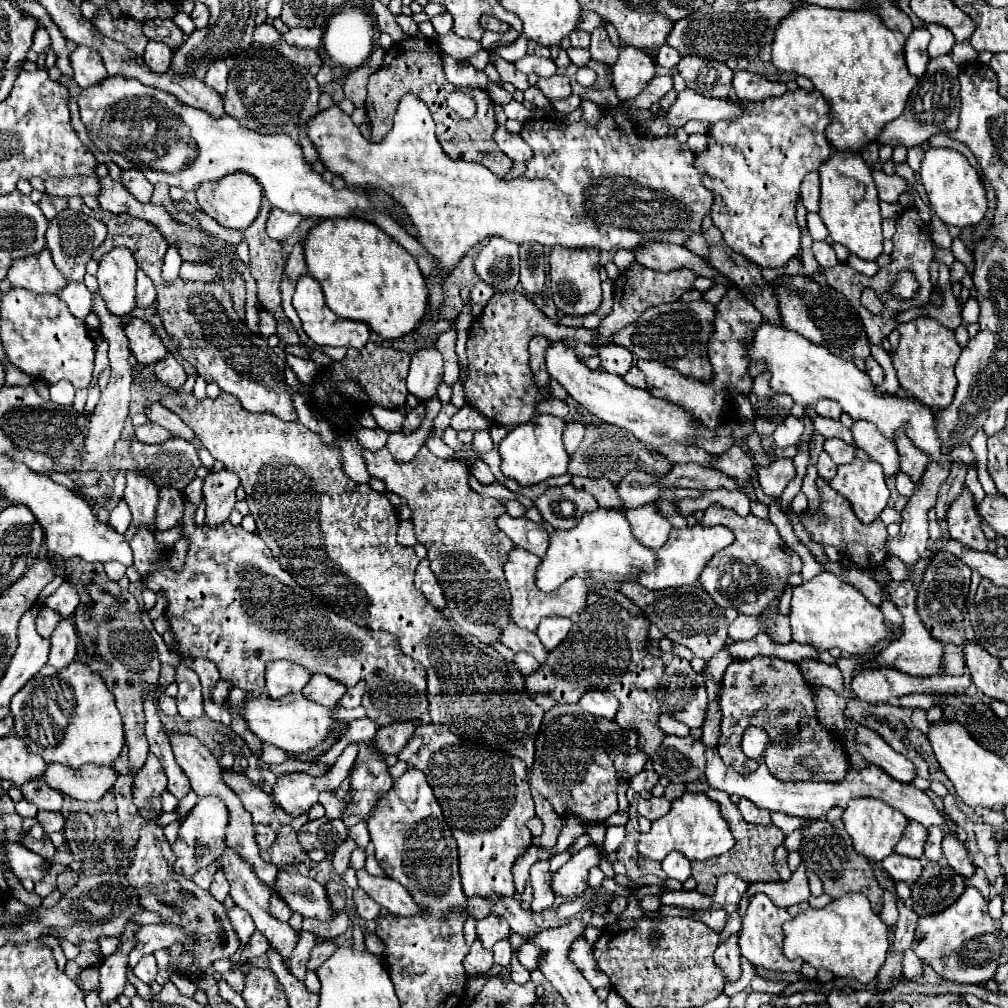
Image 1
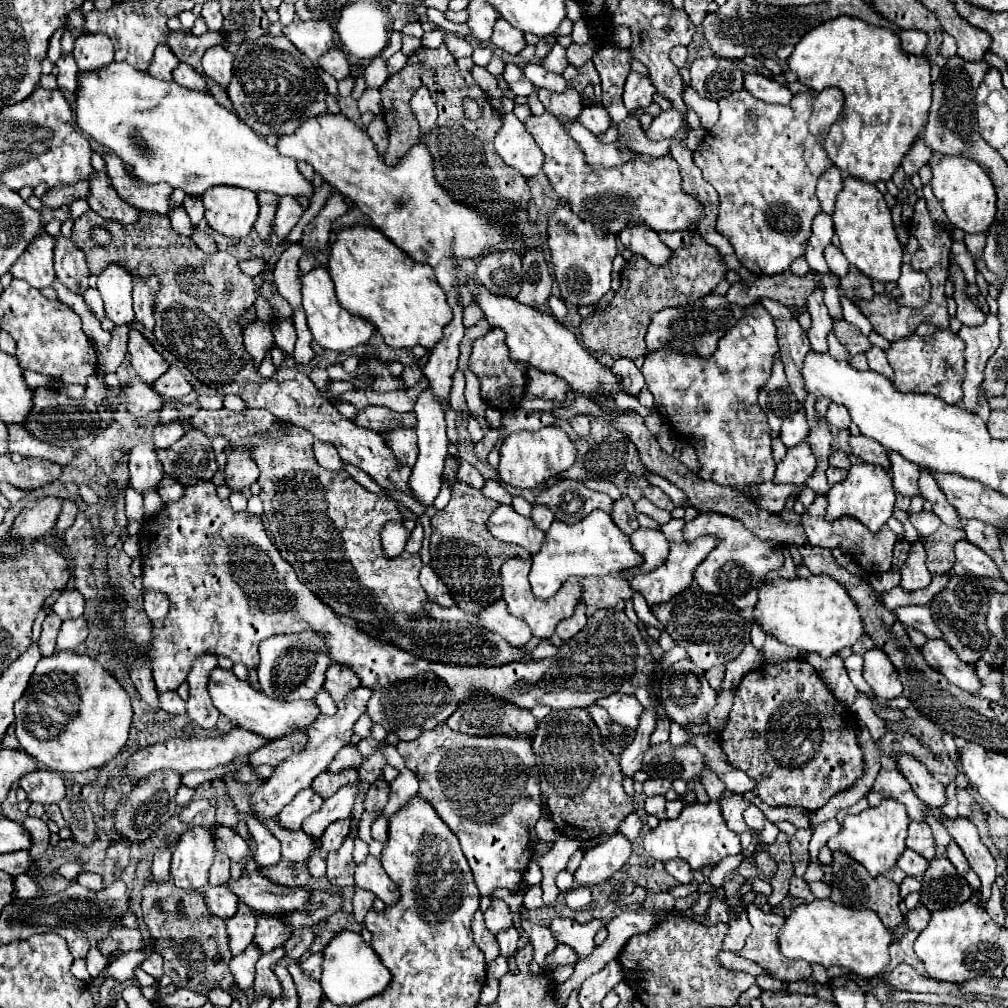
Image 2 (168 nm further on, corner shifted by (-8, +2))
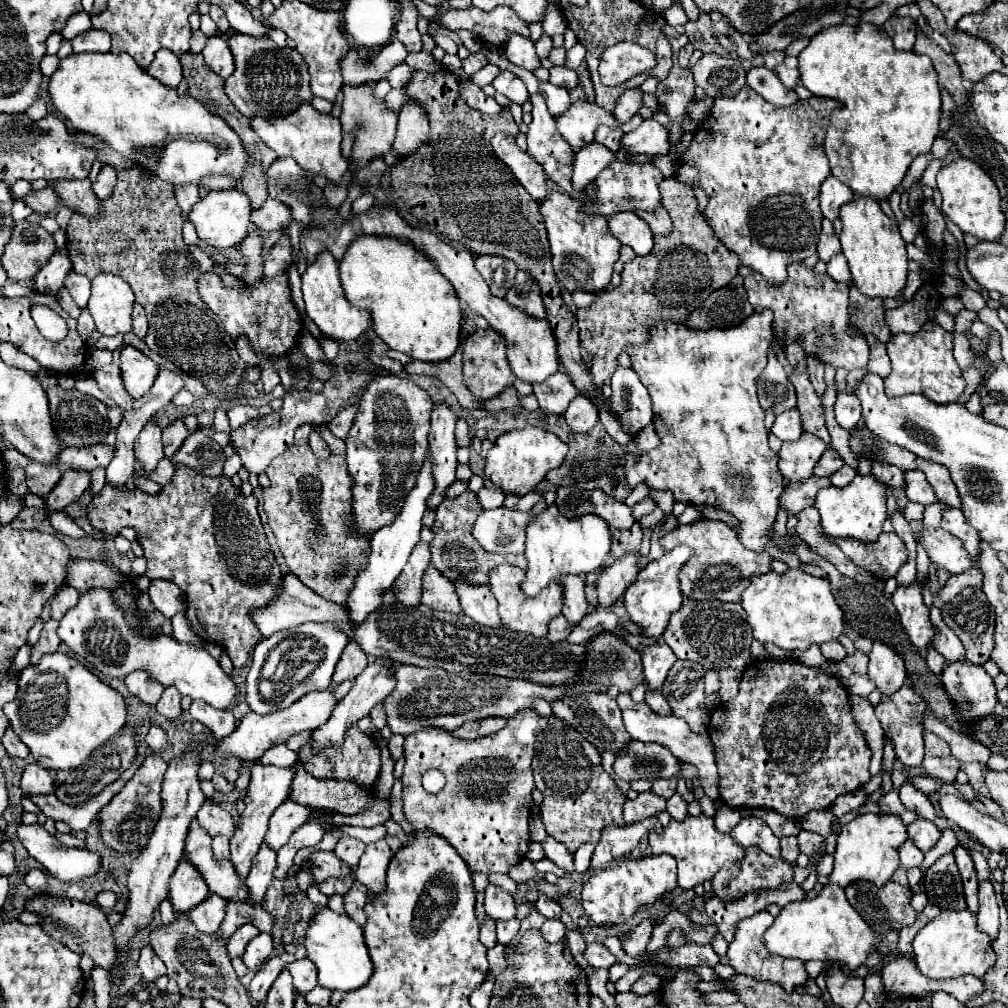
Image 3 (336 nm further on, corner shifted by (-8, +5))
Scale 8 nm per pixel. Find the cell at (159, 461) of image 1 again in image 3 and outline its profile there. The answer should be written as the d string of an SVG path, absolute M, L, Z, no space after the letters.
M195 430L185 438L181 448L171 456L175 466L183 464L197 474L205 476L221 476L225 454L223 448L203 430Z

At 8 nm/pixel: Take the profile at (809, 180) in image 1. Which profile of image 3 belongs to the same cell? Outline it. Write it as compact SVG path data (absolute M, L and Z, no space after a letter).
M829 176L823 184L821 184L821 212L827 220L835 220L839 216L839 208L843 204L847 204L853 198L853 190L847 184L841 184L841 180L837 180L835 176Z

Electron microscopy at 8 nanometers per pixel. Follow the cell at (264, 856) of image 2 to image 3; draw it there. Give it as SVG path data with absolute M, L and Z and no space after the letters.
M261 844L255 860L253 860L253 868L247 876L247 886L251 892L249 904L261 904L265 890L269 888L269 884L273 882L273 868L277 860L277 852L273 852L267 844Z

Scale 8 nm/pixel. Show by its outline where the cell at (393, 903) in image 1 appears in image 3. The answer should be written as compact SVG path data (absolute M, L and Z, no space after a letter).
M383 836L381 840L367 844L365 854L355 868L355 880L365 884L373 894L385 890L385 874L391 856L401 848L401 840L397 836Z

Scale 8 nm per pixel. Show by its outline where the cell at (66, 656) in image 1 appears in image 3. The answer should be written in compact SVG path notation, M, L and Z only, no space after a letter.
M89 590L79 598L79 604L71 608L59 622L57 630L61 642L65 642L75 654L83 656L97 670L107 676L121 678L133 670L145 668L155 680L169 686L173 684L183 696L205 700L209 706L219 710L229 710L235 704L237 684L223 672L219 662L209 656L203 648L189 644L179 644L173 636L149 636L145 634L145 624L141 622L141 632L133 634L129 624L123 620L123 612L115 608L111 594L107 590Z

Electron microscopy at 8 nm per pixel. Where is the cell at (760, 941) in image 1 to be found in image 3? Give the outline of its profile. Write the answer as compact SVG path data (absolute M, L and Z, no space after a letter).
M761 910L761 912L755 912L753 916L741 920L737 924L737 934L735 934L735 940L729 944L729 950L725 954L725 958L721 956L721 962L723 964L731 964L739 974L747 974L755 980L769 980L769 982L775 982L779 986L783 986L787 992L791 992L793 988L801 986L807 982L809 974L805 970L805 964L801 960L785 960L783 956L773 956L767 948L765 948L765 942L763 942L763 932L773 924L773 916L767 912L767 910Z

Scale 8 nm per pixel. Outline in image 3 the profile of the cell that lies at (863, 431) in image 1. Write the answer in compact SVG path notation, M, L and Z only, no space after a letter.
M905 472L905 494L911 502L919 502L923 506L929 506L935 502L935 492L929 488L929 482L925 480L923 472Z

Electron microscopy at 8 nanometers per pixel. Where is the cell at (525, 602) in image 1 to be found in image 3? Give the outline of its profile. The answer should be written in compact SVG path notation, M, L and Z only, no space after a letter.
M499 564L497 568L493 568L493 572L489 572L489 586L491 586L491 592L495 594L495 598L499 602L499 616L501 616L503 624L509 630L525 632L525 634L533 634L533 636L545 636L549 620L559 616L561 608L563 608L561 586L551 584L547 590L541 590L539 596L527 598L521 592L523 578L525 578L525 572L521 568L517 568L517 566L511 566L511 564Z

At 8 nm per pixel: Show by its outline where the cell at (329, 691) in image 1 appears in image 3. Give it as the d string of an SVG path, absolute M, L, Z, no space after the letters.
M349 642L345 646L345 652L341 654L341 660L337 662L337 668L333 672L333 682L345 682L355 680L369 664L367 654L359 648L357 642Z

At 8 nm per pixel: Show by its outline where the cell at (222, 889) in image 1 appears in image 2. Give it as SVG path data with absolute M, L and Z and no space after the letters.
M225 885L221 887L209 887L205 893L205 903L209 909L209 915L219 919L229 919L237 913L237 899L233 899L233 893L227 891Z

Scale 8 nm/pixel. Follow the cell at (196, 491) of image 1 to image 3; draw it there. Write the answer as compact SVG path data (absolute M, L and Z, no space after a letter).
M237 454L226 459L223 467L223 475L232 478L242 468L241 460Z

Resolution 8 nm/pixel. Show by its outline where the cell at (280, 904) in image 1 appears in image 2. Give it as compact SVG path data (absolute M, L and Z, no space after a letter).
M261 915L257 921L257 931L253 943L261 953L269 953L275 947L283 945L291 937L289 927L283 923L279 915Z

